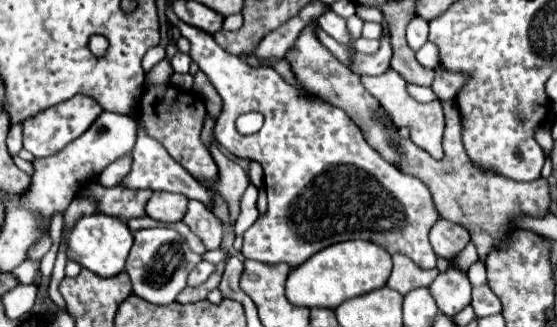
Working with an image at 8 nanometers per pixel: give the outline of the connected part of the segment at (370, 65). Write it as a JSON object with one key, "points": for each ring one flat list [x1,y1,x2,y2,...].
{"points":[[384,25,384,37,380,39,380,49,374,55,356,53,350,69,358,75,380,75,390,69,390,59,392,59,390,31,388,31,388,25]]}

